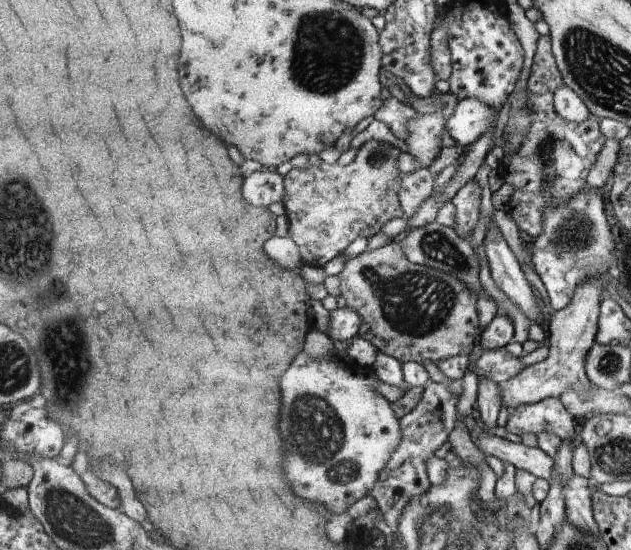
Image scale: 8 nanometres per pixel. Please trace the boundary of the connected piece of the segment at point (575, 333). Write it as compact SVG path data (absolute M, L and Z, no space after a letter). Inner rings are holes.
M606 273L600 278L589 278L580 282L574 299L568 307L555 311L549 321L550 352L541 362L528 366L523 372L508 381L501 382L503 389L503 405L511 410L521 405L535 404L546 398L560 398L570 389L585 392L593 388L593 381L587 374L585 361L591 347L596 343L599 330L601 299L603 289L610 281Z

